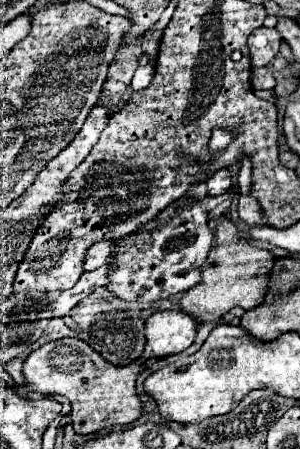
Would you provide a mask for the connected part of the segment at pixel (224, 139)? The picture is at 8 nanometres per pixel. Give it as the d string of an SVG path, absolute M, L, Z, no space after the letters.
M214 128L212 130L212 138L210 138L210 150L212 152L218 152L218 150L224 150L232 140L232 134L226 132L226 130L220 130L220 128Z

